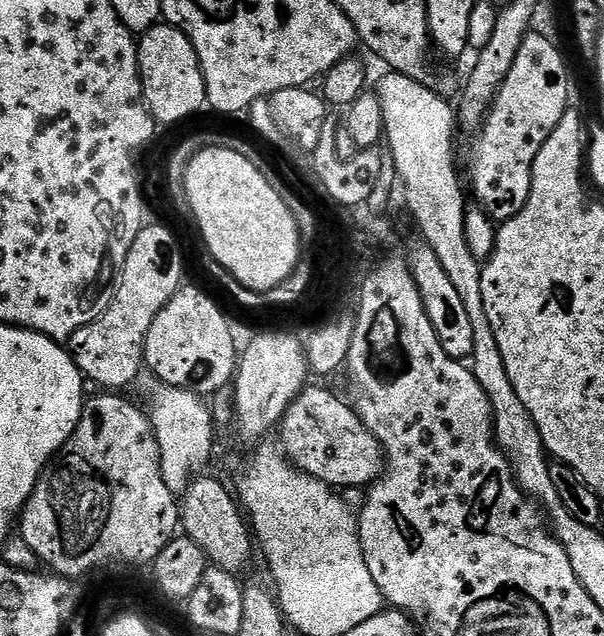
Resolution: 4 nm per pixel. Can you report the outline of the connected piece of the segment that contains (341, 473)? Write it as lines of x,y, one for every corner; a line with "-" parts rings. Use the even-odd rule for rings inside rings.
303,388
281,419
281,432
281,451
291,465
335,490
365,489
383,475
386,453
380,442
370,433
368,426
364,426
351,405
326,388

